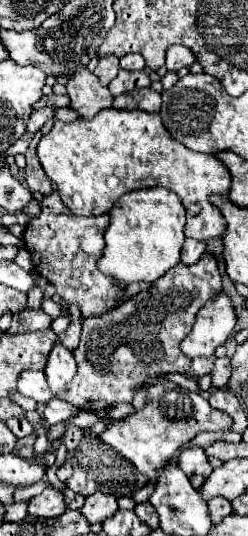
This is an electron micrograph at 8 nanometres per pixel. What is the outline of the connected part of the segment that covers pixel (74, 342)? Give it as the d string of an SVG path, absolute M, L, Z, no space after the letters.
M70 309L70 313L72 313L70 325L68 325L68 329L64 333L58 335L58 341L62 341L62 345L66 345L66 349L74 351L78 347L78 341L80 341L80 329L82 329L82 325L80 325L80 311Z

